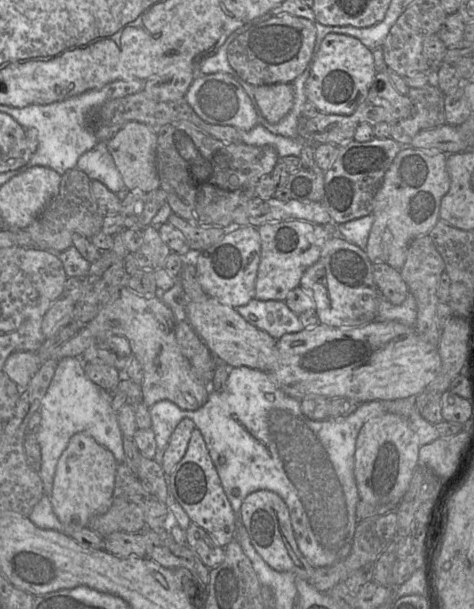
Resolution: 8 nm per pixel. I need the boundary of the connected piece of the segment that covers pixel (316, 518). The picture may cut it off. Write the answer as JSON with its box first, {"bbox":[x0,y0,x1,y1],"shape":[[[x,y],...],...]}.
{"bbox":[149,366,439,567],"shape":[[[245,366],[231,368],[224,389],[211,390],[206,403],[197,410],[184,410],[171,401],[162,400],[151,406],[149,411],[157,444],[156,451],[159,452],[165,451],[172,433],[182,419],[190,418],[195,423],[196,429],[203,435],[235,516],[241,514],[242,503],[250,493],[258,490],[277,493],[288,506],[298,548],[313,567],[332,565],[346,558],[351,551],[358,523],[356,507],[360,501],[354,475],[354,458],[356,439],[364,423],[392,413],[408,421],[419,446],[439,438],[435,426],[418,412],[414,397],[363,402],[347,416],[314,421],[302,413],[300,400],[279,389],[268,372]]]}

